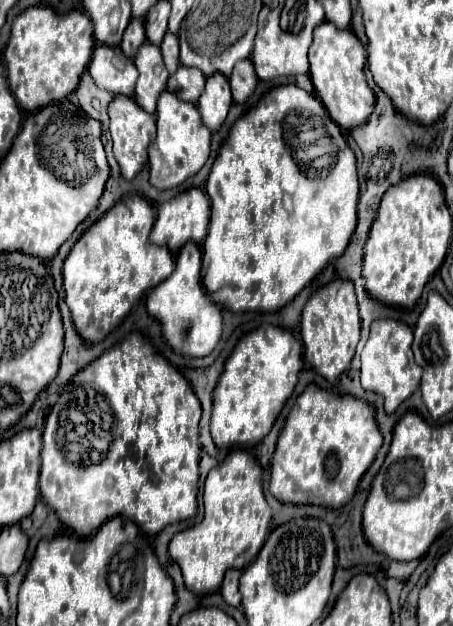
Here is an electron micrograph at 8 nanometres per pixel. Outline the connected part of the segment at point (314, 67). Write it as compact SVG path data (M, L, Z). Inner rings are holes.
M323 22L315 28L309 52L309 64L311 64L309 74L317 90L317 96L321 98L329 116L343 130L353 130L357 126L363 126L375 106L375 94L367 86L363 72L365 62L367 62L367 52L359 42L359 38L353 34L353 30L339 30L331 22Z

